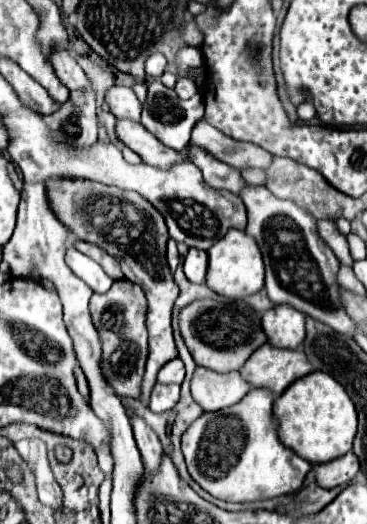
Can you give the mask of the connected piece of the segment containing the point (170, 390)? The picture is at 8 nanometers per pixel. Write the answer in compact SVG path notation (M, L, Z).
M156 382L150 394L149 408L151 411L166 412L176 406L180 398L180 386L178 384L160 384Z

